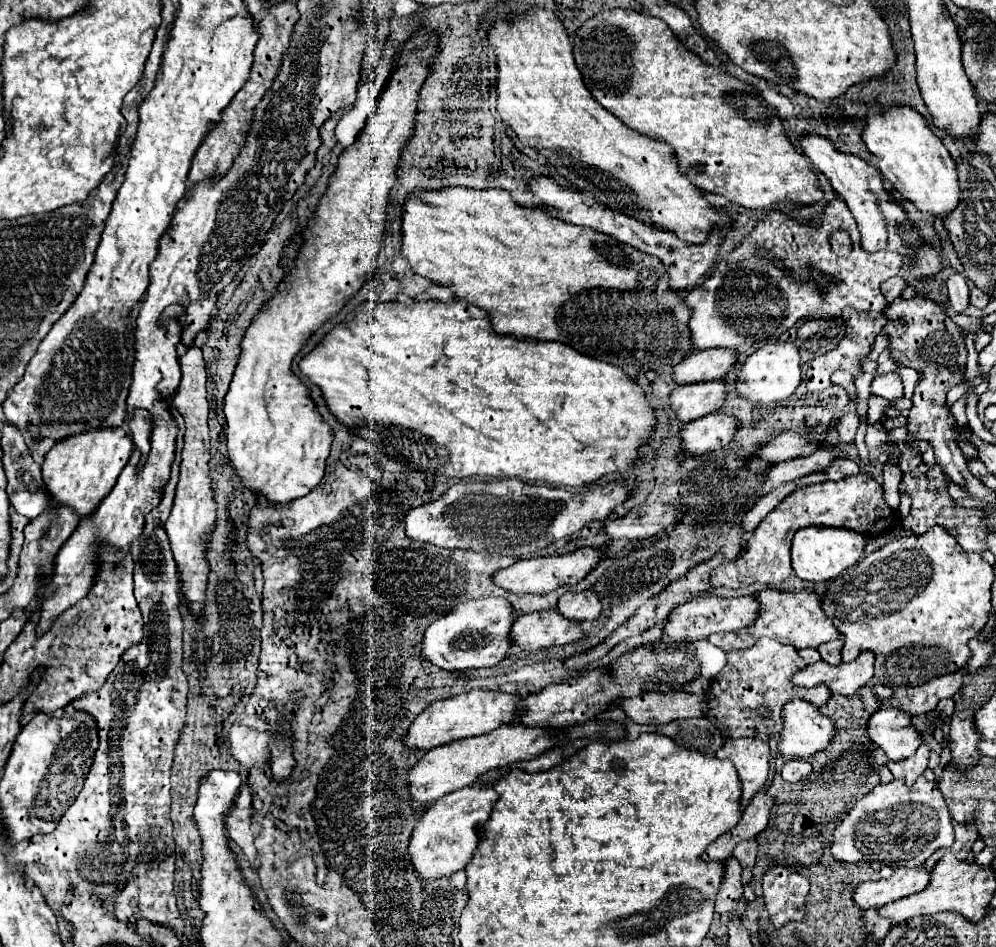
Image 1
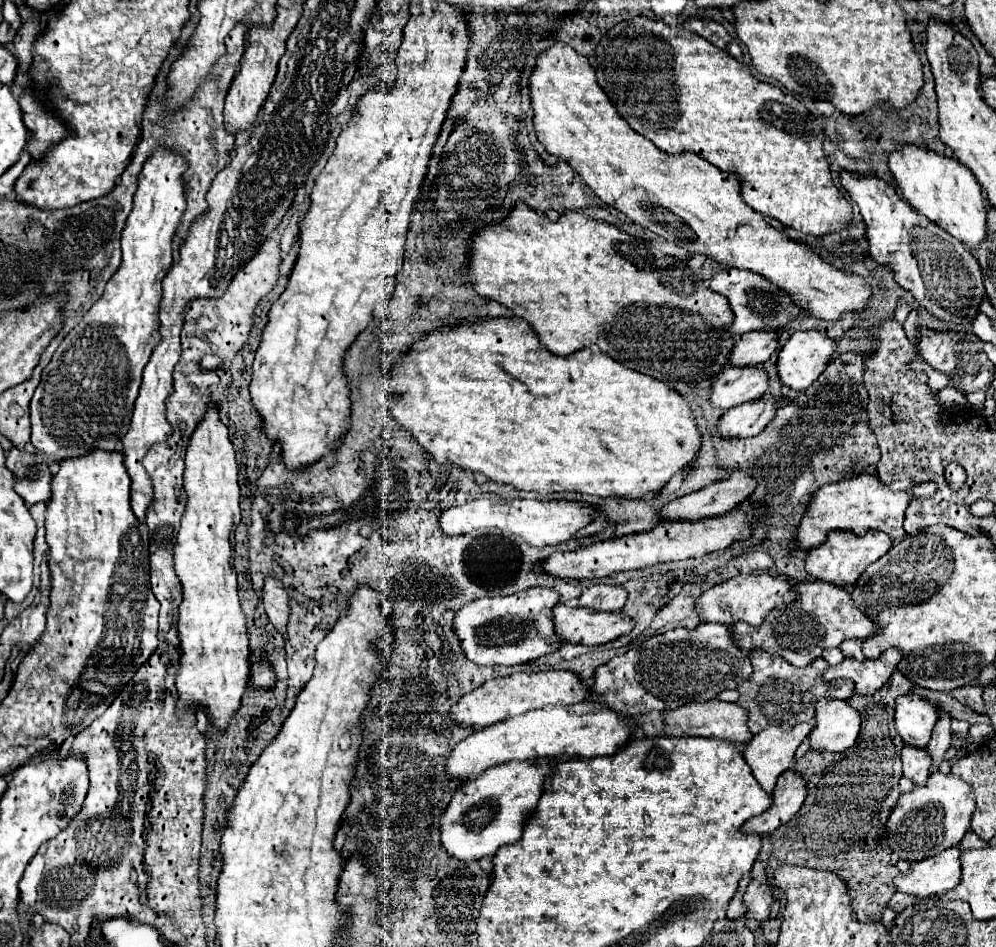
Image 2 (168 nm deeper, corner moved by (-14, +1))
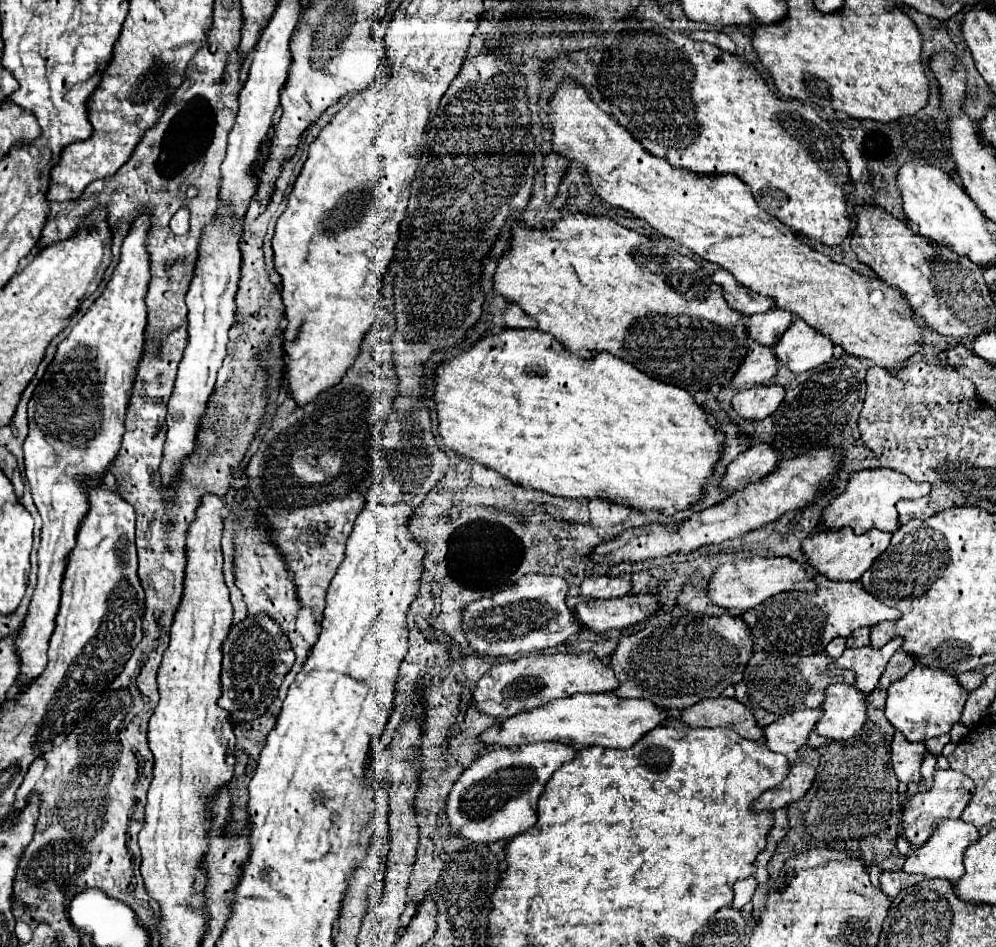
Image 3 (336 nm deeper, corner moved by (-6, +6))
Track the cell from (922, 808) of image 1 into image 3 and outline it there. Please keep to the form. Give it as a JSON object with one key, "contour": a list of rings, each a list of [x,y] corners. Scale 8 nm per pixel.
{"contour":[[[936,770],[934,772],[934,786],[926,792],[918,792],[914,796],[908,798],[908,802],[902,806],[902,834],[906,836],[906,840],[912,846],[922,846],[926,842],[926,838],[930,838],[930,834],[934,834],[938,822],[946,820],[946,818],[960,818],[962,810],[966,808],[966,804],[970,802],[974,792],[974,782],[962,774],[962,772],[954,772],[954,770]]]}

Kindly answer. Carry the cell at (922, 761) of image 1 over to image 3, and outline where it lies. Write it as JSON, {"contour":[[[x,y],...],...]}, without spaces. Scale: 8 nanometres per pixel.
{"contour":[[[896,732],[892,738],[892,766],[902,782],[920,782],[920,762],[926,752],[922,742],[908,742],[904,734]]]}

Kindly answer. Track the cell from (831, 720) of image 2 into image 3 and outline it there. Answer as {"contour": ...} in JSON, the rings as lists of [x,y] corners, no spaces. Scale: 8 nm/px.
{"contour":[[[848,684],[828,686],[822,710],[824,714],[816,724],[816,734],[828,740],[852,738],[866,720],[864,694]]]}

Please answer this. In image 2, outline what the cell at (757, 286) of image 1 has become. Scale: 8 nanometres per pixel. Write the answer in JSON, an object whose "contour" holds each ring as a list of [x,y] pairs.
{"contour":[[[722,269],[710,281],[710,289],[726,295],[726,299],[734,311],[734,323],[730,325],[730,331],[734,331],[734,335],[738,335],[738,337],[748,333],[748,331],[784,329],[790,321],[794,321],[802,313],[784,291],[778,291],[778,287],[774,287],[770,281],[766,281],[760,275],[754,275],[750,271]]]}

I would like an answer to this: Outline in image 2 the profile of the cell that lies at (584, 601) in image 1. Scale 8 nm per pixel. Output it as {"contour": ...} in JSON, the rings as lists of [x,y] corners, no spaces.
{"contour":[[[590,585],[580,595],[580,605],[592,611],[620,611],[628,593],[620,585]]]}

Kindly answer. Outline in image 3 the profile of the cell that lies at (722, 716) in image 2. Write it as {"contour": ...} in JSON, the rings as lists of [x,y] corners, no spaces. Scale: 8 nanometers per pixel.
{"contour":[[[726,696],[706,698],[682,710],[680,720],[692,728],[696,726],[730,728],[732,726],[732,730],[738,732],[742,738],[756,740],[756,742],[764,740],[762,728],[756,724],[752,712],[746,706],[742,706],[736,698],[726,698]]]}

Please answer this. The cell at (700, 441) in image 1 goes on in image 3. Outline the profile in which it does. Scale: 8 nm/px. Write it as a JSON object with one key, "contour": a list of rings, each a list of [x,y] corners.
{"contour":[[[752,386],[748,390],[740,390],[732,398],[732,408],[744,420],[754,422],[770,416],[780,406],[782,400],[784,400],[782,386]]]}

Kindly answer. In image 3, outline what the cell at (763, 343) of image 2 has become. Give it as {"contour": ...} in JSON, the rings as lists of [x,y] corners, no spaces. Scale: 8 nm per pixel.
{"contour":[[[768,310],[764,314],[754,314],[748,320],[748,338],[762,346],[774,346],[778,338],[786,332],[792,322],[792,314],[786,310]]]}

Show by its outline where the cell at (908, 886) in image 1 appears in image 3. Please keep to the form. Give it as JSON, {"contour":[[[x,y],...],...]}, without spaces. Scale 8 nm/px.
{"contour":[[[946,820],[946,822],[940,822],[938,830],[930,836],[930,840],[924,846],[912,850],[914,854],[910,854],[906,858],[902,870],[906,874],[922,874],[926,878],[944,878],[944,880],[956,882],[964,874],[964,864],[962,864],[964,852],[978,838],[980,838],[980,832],[972,824],[966,824],[964,820]]]}

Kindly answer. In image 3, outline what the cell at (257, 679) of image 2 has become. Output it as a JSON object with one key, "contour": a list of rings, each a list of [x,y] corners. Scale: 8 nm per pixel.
{"contour":[[[264,614],[248,616],[240,624],[232,626],[230,636],[224,644],[222,698],[218,700],[218,706],[226,708],[232,714],[232,724],[262,716],[278,696],[278,686],[292,664],[294,652],[278,624]]]}

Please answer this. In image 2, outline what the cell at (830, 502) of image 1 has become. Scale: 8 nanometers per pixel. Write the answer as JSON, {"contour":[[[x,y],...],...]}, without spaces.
{"contour":[[[860,473],[850,479],[842,479],[838,483],[830,483],[818,491],[812,499],[806,519],[802,519],[802,527],[798,527],[798,547],[812,549],[814,545],[822,545],[830,531],[850,531],[858,537],[866,535],[868,531],[884,531],[892,539],[902,539],[906,531],[902,529],[904,511],[916,497],[932,497],[936,493],[936,485],[932,481],[916,483],[906,491],[892,491],[888,489],[876,475]]]}

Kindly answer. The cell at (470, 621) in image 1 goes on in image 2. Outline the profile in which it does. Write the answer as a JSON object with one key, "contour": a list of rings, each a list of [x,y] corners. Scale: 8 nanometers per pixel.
{"contour":[[[530,587],[508,597],[484,597],[464,605],[454,619],[454,631],[458,635],[460,647],[472,663],[478,665],[522,665],[534,661],[542,655],[556,651],[562,645],[562,639],[554,631],[554,605],[558,603],[558,593],[548,587]]]}

